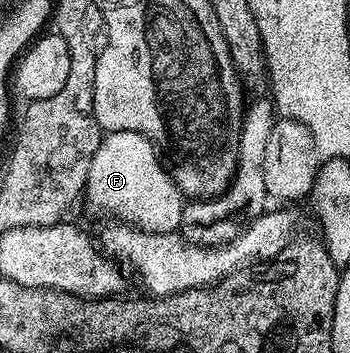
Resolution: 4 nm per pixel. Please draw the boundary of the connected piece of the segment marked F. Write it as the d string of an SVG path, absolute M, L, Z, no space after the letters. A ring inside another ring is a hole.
M107 132L97 146L97 154L93 154L93 162L89 166L85 201L91 208L99 212L112 212L115 218L134 222L145 232L174 232L183 223L183 205L185 197L175 185L175 177L170 171L163 169L159 161L160 153L156 145L151 143L145 134L140 132Z

